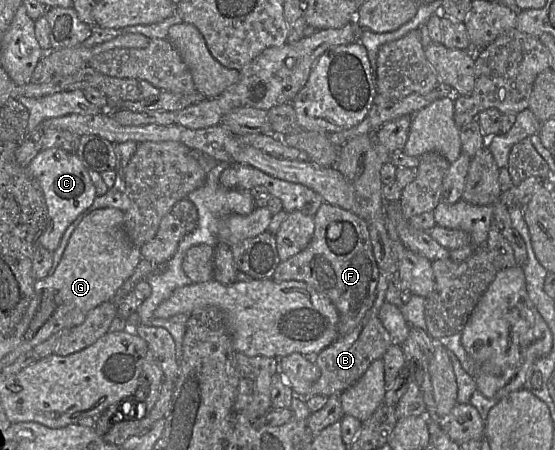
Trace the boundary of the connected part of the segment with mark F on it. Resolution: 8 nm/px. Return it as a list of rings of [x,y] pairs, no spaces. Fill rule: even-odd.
[[[323,202],[314,215],[315,229],[313,237],[307,247],[281,262],[272,277],[275,282],[301,281],[312,287],[322,298],[327,300],[336,310],[338,315],[337,330],[339,337],[351,332],[363,319],[371,308],[379,281],[379,270],[373,256],[372,245],[367,222],[352,212]],[[332,223],[340,223],[344,226],[342,235],[333,242],[327,242],[326,232]]]

